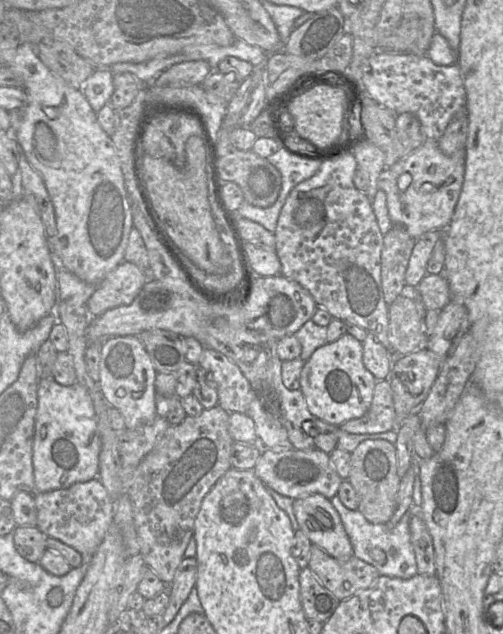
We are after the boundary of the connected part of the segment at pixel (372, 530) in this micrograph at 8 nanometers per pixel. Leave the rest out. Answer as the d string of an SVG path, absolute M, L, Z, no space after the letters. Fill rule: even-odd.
M337 495L329 500L339 514L352 546L353 555L356 558L373 565L380 576L409 579L418 574L414 548L410 541L410 512L407 511L393 528L389 528L385 523L372 524L368 522L358 510L349 510L342 504ZM371 548L379 548L385 553L386 561L384 564L378 563L369 555L368 551Z

